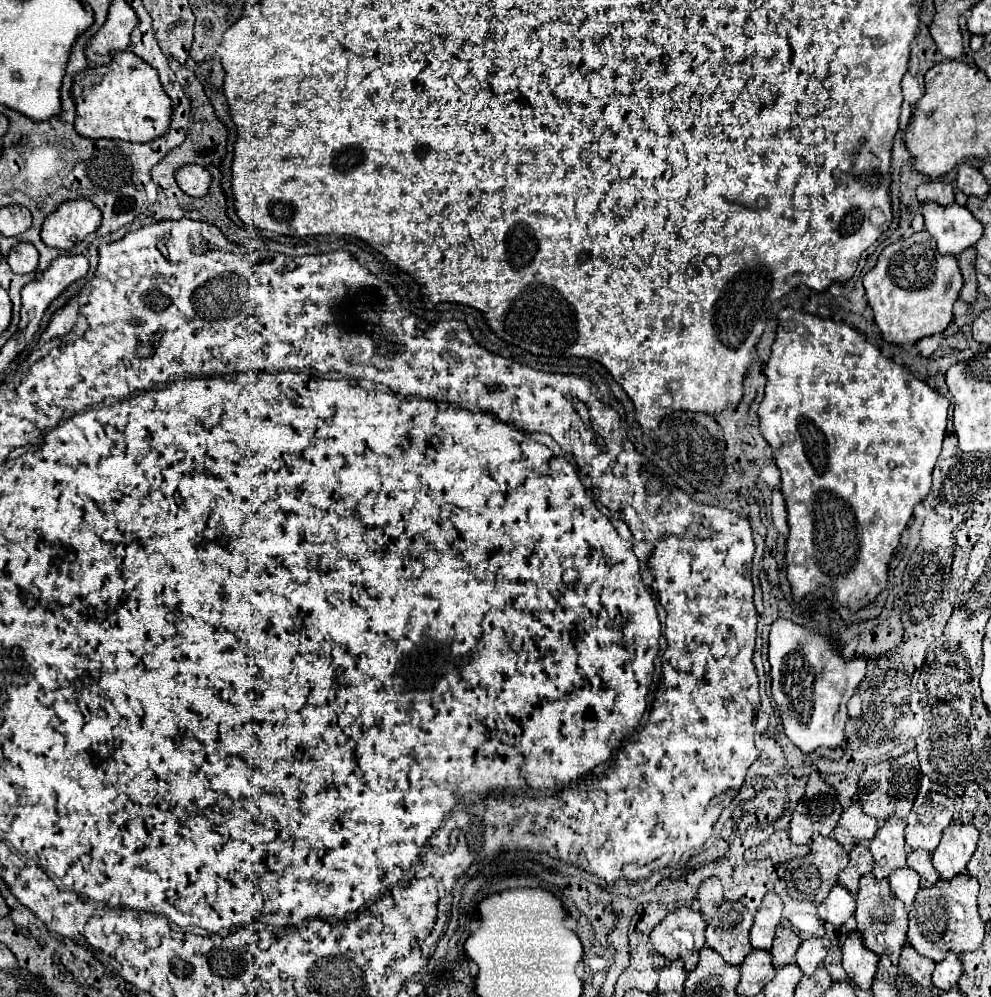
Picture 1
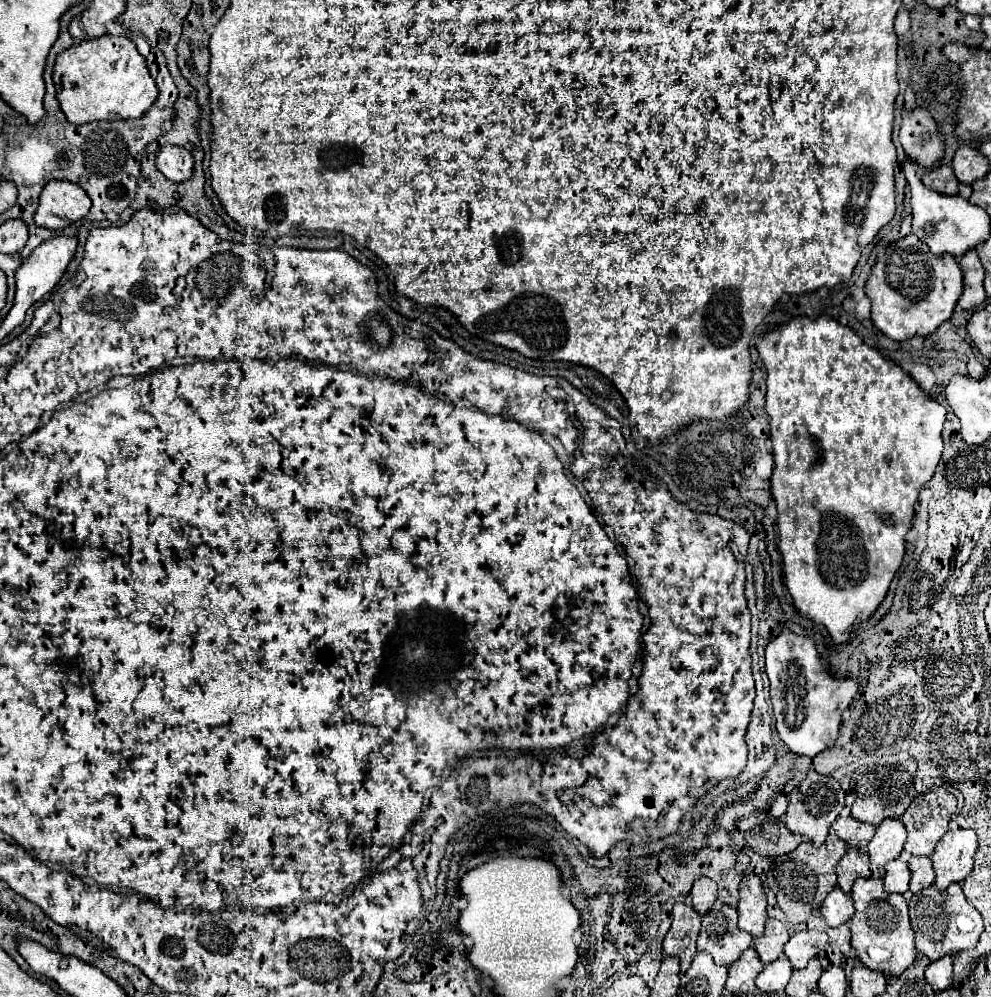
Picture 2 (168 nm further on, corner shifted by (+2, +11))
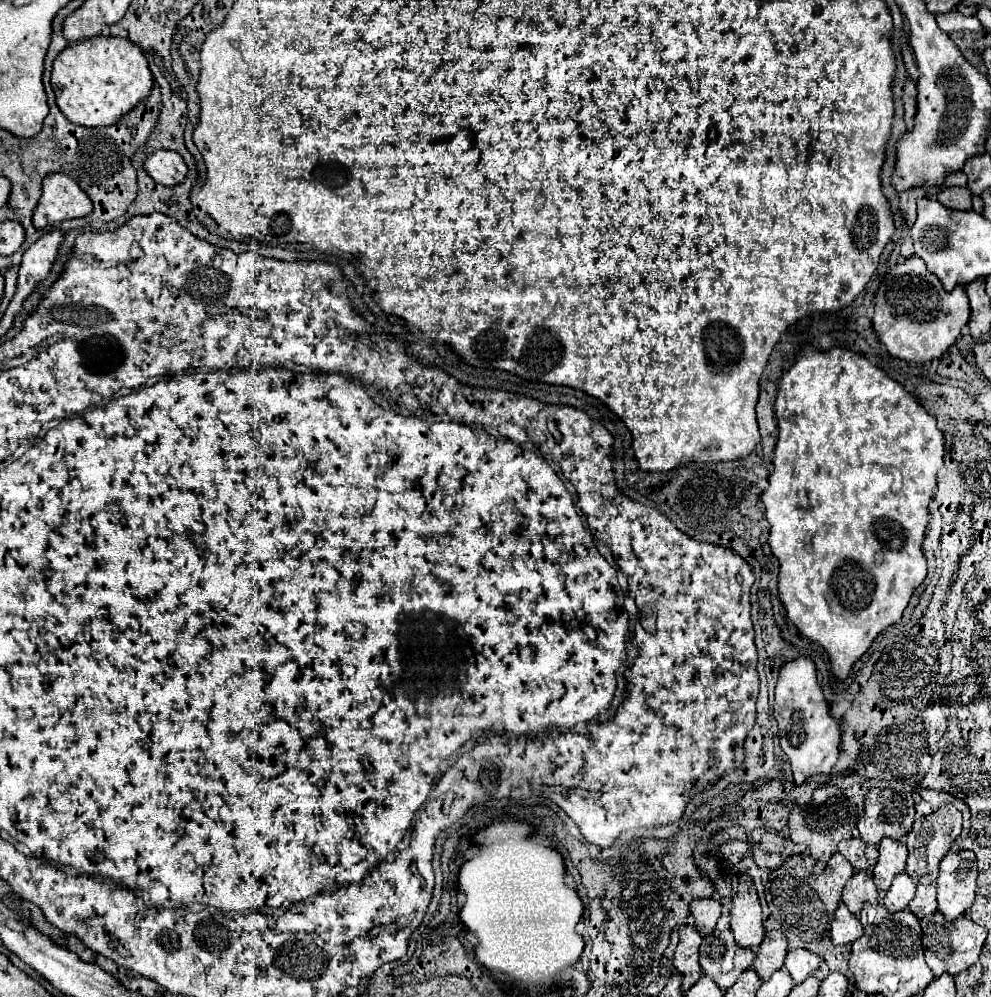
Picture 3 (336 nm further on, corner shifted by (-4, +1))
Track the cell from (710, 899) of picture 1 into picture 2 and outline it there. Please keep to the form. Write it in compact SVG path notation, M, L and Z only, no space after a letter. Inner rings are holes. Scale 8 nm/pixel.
M700 878L694 882L692 890L690 890L690 898L692 898L692 906L694 910L704 916L710 912L712 904L716 902L718 890L716 890L716 882L712 882L710 878Z

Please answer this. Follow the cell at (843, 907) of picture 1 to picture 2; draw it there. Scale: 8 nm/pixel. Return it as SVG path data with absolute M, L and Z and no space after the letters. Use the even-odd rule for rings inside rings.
M836 886L824 900L822 904L822 916L826 920L828 926L838 928L840 924L848 922L854 914L854 906L852 906L852 898L844 896L844 892Z

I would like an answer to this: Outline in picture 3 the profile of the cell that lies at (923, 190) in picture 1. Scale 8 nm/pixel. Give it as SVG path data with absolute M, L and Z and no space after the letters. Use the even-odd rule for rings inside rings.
M942 188L938 192L938 202L944 204L946 208L952 208L952 210L972 210L972 194L968 188Z

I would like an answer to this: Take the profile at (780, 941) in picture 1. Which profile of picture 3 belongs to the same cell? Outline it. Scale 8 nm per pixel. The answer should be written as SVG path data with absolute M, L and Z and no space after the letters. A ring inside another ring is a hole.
M782 930L766 932L762 944L756 948L754 970L762 980L768 980L776 970L784 966L784 958L788 954L788 940Z

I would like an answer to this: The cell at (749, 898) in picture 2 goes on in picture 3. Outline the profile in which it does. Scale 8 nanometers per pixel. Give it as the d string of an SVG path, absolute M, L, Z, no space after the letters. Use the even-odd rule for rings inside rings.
M740 876L740 886L736 896L732 898L730 910L730 930L738 946L756 948L764 940L764 916L758 900L758 892L750 876Z

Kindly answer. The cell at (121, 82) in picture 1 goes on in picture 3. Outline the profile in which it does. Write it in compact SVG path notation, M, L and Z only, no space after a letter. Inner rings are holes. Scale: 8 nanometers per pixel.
M96 36L68 46L54 60L52 88L56 104L70 122L80 126L110 126L134 110L152 90L152 72L138 46L126 38Z

